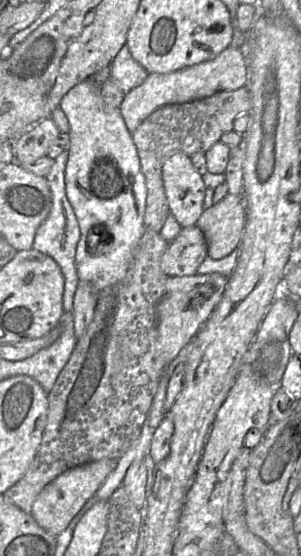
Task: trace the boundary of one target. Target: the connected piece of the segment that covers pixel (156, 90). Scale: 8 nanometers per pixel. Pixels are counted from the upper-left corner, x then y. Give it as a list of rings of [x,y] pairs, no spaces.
[[[230,45],[216,58],[170,73],[150,73],[140,86],[126,94],[120,110],[131,133],[157,108],[210,97],[220,91],[236,90],[247,84],[247,61],[240,47]]]

